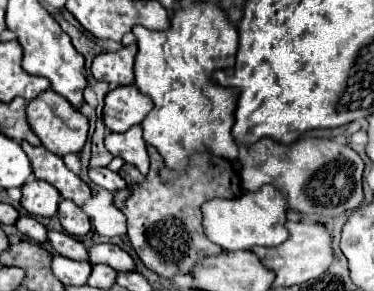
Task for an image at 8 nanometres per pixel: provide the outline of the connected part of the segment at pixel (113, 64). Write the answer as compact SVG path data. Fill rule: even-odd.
M123 46L117 52L105 52L95 56L91 74L95 80L103 80L115 86L133 84L133 60L137 54L137 46Z

